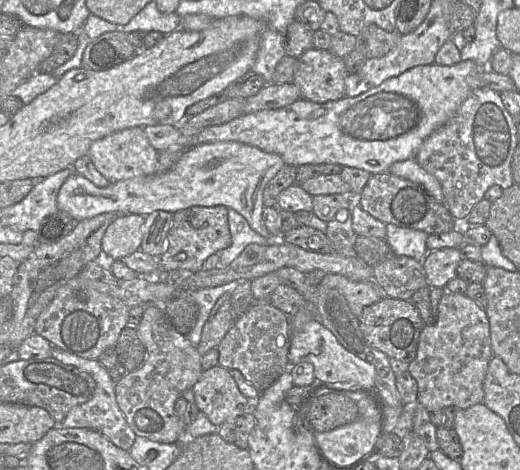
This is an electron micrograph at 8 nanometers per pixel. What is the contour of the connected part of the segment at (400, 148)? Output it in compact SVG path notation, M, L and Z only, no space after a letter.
M460 61L459 63L452 65L452 66L442 66L436 65L434 63L427 64L427 65L419 65L413 67L397 77L391 77L383 81L380 85L376 87L371 87L368 91L356 96L356 97L346 97L336 100L336 101L329 101L326 103L316 103L312 102L303 98L295 101L294 103L279 108L279 109L270 109L270 110L261 110L254 113L249 114L242 114L239 117L232 119L231 121L216 125L210 126L198 134L192 136L191 138L184 138L179 130L178 126L173 125L154 125L154 126L145 126L144 132L146 134L147 139L149 140L150 144L158 151L166 150L172 146L179 146L186 148L191 148L193 146L197 146L200 144L205 143L212 143L212 142L225 142L225 141L237 141L240 143L244 143L247 145L251 145L261 149L267 153L275 153L281 156L285 165L290 166L301 166L305 164L339 164L343 167L354 167L358 169L363 169L371 173L372 175L378 173L388 172L389 168L392 164L404 161L410 158L416 158L423 142L438 128L446 124L456 113L460 105L465 101L465 99L469 96L471 91L473 90L466 82L466 78L471 72L479 72L479 68L488 68L488 67L479 67L474 61Z

